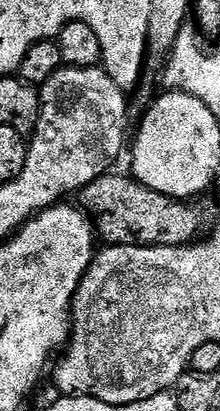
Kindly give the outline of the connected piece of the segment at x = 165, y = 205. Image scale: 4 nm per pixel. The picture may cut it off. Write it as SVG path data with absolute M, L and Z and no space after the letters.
M106 173L94 181L90 181L78 192L79 206L94 220L94 227L101 236L108 238L109 244L115 245L131 237L145 245L171 244L172 246L186 245L197 238L200 227L194 214L190 213L186 204L179 198L171 195L163 195L136 182L135 178L124 175L112 175Z

